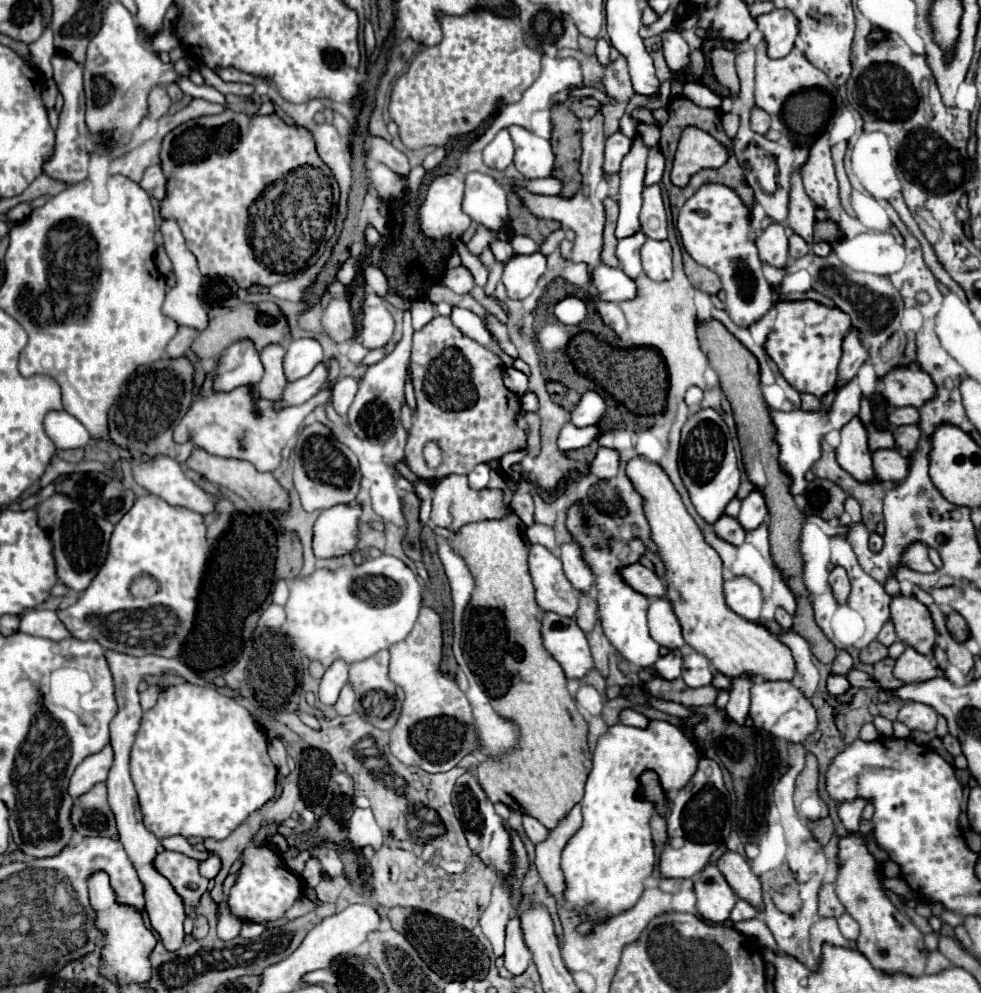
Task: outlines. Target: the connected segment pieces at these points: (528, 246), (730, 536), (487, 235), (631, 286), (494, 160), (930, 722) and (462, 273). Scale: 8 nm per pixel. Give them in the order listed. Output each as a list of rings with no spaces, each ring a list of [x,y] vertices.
[[[514,235],[512,239],[510,239],[510,243],[512,243],[512,247],[514,247],[514,251],[518,253],[518,255],[528,255],[528,253],[534,253],[536,249],[538,249],[538,245],[530,239],[530,237],[518,237],[518,235]]]
[[[722,515],[722,517],[714,523],[714,531],[718,533],[718,537],[724,537],[724,541],[728,541],[728,543],[732,543],[732,545],[742,545],[742,543],[744,543],[746,531],[742,529],[742,525],[738,523],[736,517]]]
[[[478,225],[476,235],[470,239],[470,243],[468,243],[466,247],[468,247],[468,251],[470,251],[472,255],[480,255],[482,249],[492,241],[492,237],[494,237],[492,229],[488,229],[488,227],[484,227],[484,225]]]
[[[598,265],[594,271],[594,285],[604,301],[628,301],[638,295],[638,285],[620,267]]]
[[[502,129],[494,141],[490,145],[486,145],[484,149],[484,163],[492,169],[504,171],[508,165],[512,165],[514,161],[514,143],[510,139],[510,133],[506,129]]]
[[[906,703],[900,713],[898,713],[898,721],[902,721],[908,729],[918,729],[924,733],[932,733],[936,729],[936,719],[938,713],[924,703]]]
[[[458,265],[458,267],[446,271],[442,283],[456,293],[468,293],[474,287],[474,277],[464,265]]]

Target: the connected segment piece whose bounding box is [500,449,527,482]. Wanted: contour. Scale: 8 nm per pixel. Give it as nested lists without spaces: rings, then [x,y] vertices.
[[[523,449],[523,450],[510,452],[504,455],[500,459],[500,466],[503,473],[505,473],[508,476],[508,478],[513,480],[514,482],[517,482],[517,481],[513,479],[513,475],[511,473],[512,470],[510,468],[513,464],[519,463],[526,455],[527,455],[527,450]]]

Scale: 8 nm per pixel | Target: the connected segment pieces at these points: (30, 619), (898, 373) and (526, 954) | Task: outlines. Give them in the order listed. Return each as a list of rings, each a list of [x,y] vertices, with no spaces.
[[[30,609],[20,617],[20,631],[36,637],[46,637],[52,641],[62,641],[72,637],[66,625],[60,621],[56,611],[46,609]]]
[[[892,369],[892,373],[884,375],[884,381],[884,397],[892,407],[922,407],[936,399],[936,383],[924,371]]]
[[[512,917],[506,925],[506,951],[504,963],[512,975],[520,975],[528,963],[532,961],[532,953],[524,941],[524,933],[520,927],[520,919]]]

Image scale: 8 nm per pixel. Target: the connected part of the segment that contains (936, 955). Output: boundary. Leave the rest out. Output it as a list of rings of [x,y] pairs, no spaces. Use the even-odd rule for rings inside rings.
[[[940,951],[928,953],[928,963],[926,963],[926,973],[928,973],[928,975],[942,973],[944,969],[950,969],[950,967],[952,967],[952,963],[950,963]]]

